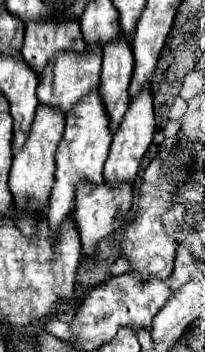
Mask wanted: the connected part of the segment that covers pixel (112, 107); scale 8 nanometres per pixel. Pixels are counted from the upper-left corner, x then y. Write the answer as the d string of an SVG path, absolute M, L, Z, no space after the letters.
M123 38L115 42L115 46L107 46L103 50L103 70L101 70L101 84L99 96L109 116L109 132L115 134L123 114L129 106L129 82L133 76L133 58L131 48L123 46Z

